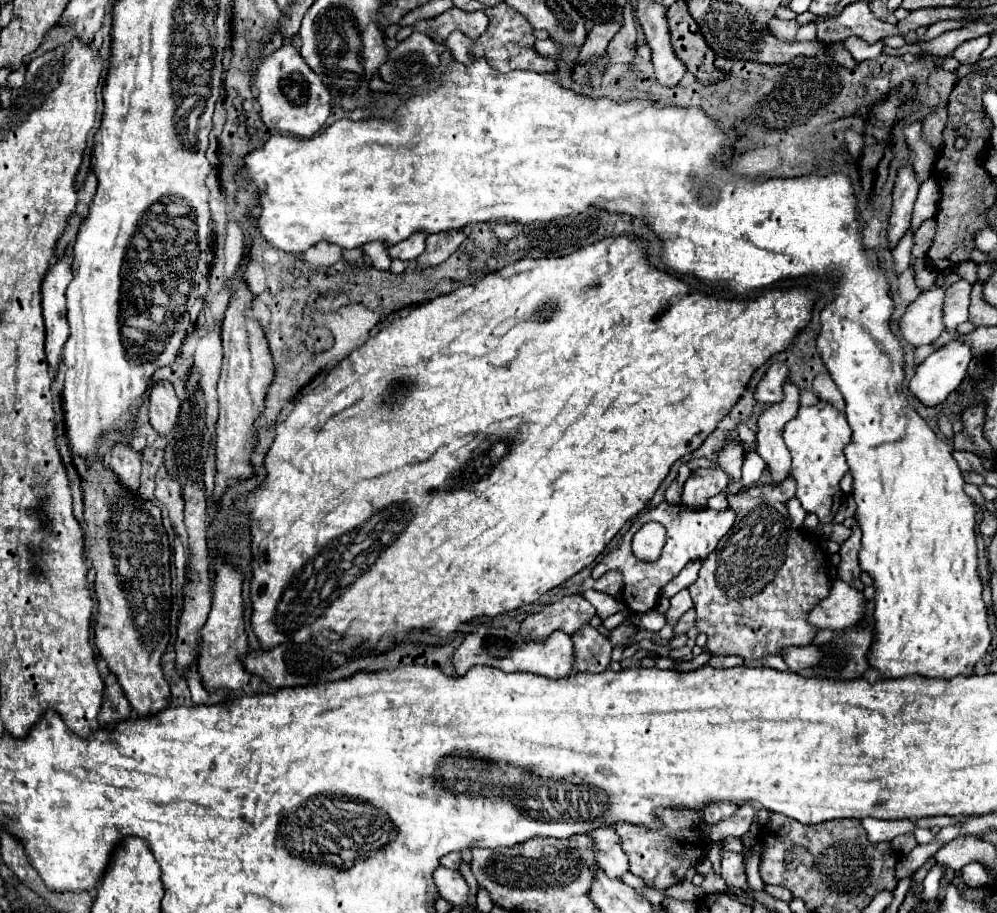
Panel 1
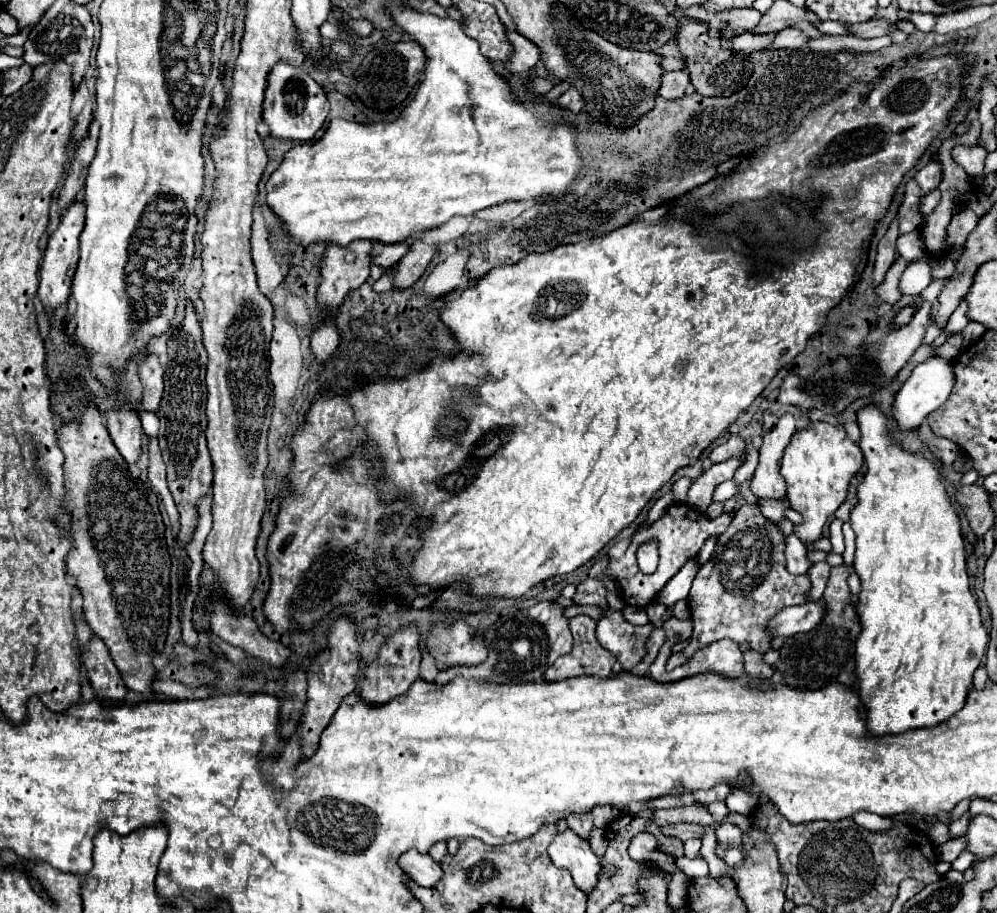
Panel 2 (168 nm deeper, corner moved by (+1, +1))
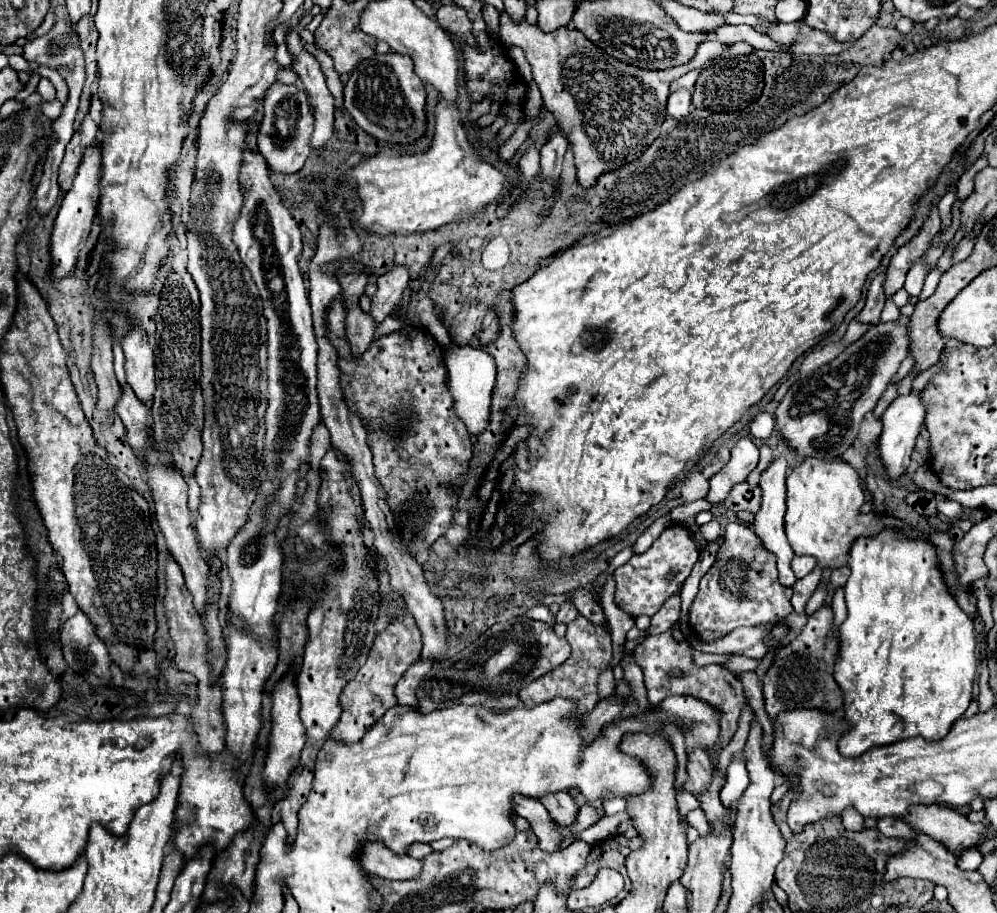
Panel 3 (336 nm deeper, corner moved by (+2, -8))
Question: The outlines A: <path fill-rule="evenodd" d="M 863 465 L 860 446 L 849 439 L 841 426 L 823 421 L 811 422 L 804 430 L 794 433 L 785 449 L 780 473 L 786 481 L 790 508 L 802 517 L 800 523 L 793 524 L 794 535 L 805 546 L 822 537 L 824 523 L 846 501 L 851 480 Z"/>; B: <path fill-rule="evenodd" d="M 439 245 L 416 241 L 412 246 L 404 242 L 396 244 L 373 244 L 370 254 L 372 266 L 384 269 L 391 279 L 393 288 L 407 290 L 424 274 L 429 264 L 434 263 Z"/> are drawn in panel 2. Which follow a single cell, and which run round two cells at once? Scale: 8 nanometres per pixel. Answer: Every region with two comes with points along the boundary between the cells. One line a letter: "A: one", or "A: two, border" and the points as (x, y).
A: one
B: two, border (410, 246), (394, 265), (384, 270)

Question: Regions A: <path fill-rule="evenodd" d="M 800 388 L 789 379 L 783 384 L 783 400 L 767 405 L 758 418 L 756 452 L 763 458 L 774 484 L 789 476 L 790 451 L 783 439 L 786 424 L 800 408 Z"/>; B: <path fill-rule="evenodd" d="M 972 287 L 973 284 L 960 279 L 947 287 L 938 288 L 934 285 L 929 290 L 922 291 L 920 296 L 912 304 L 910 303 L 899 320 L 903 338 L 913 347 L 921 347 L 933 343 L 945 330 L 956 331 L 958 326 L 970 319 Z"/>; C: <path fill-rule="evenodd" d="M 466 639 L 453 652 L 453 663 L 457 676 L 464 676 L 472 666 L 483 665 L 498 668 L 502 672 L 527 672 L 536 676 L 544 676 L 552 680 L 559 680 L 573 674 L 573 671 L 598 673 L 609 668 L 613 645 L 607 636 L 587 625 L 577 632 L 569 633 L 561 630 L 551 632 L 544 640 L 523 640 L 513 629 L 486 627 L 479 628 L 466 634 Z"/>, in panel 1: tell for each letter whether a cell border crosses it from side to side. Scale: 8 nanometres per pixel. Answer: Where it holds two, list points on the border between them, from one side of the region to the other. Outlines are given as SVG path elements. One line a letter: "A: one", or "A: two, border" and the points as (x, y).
A: one
B: two, border (945, 287), (942, 312), (946, 329)
C: two, border (572, 635), (575, 653), (575, 670)

